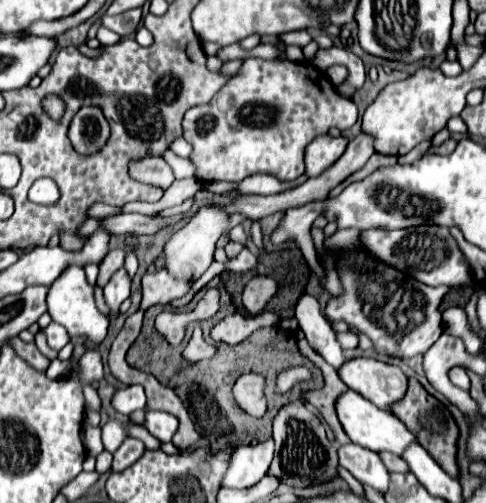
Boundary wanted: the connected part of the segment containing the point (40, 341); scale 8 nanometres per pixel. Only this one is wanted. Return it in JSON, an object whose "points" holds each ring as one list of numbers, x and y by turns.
{"points":[[38,332,34,337,35,343,39,351,48,357,51,361,58,357,58,352,50,349,47,345,47,341,43,332]]}

